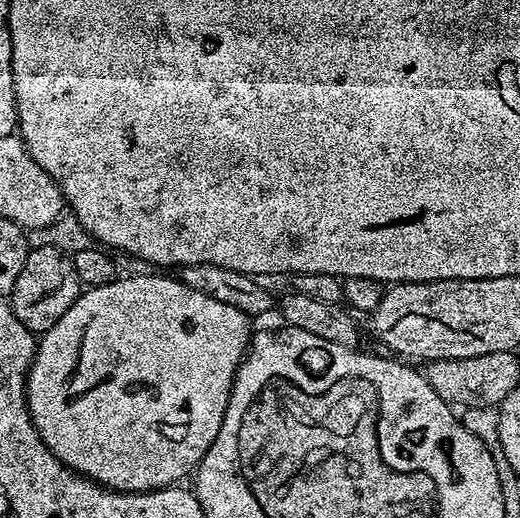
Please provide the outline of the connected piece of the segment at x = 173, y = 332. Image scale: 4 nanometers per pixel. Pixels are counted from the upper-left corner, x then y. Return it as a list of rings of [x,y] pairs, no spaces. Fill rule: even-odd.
[[[122,275],[106,286],[87,288],[79,293],[76,303],[72,303],[72,307],[68,307],[68,311],[64,311],[56,323],[52,323],[49,331],[37,338],[34,358],[26,372],[26,406],[32,423],[48,451],[52,451],[60,463],[97,485],[103,485],[105,489],[114,489],[118,493],[147,493],[153,489],[177,486],[181,477],[189,478],[197,470],[220,431],[234,376],[250,344],[250,325],[251,318],[244,311],[236,311],[236,307],[228,307],[228,303],[220,303],[200,291],[192,291],[192,287],[185,285],[181,279],[174,278],[173,281],[170,277]]]

